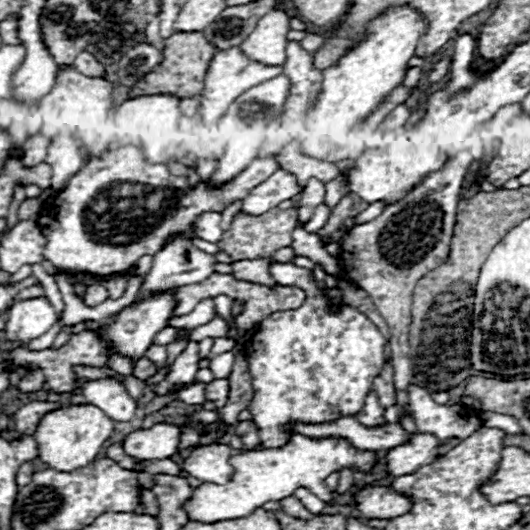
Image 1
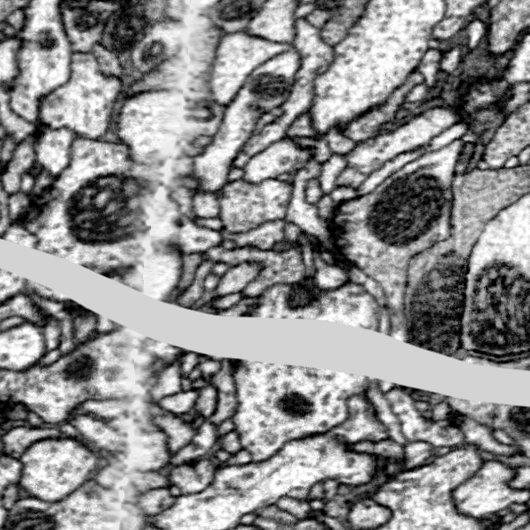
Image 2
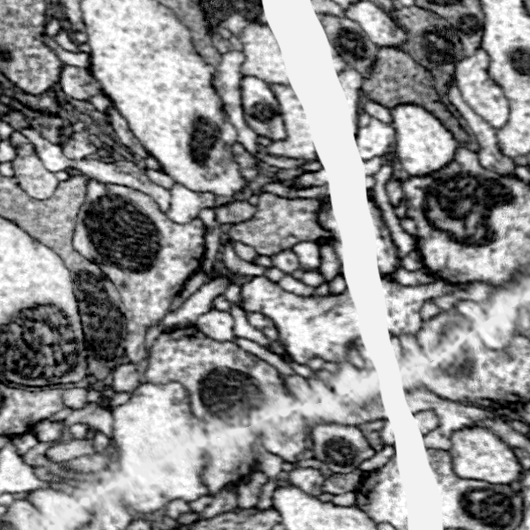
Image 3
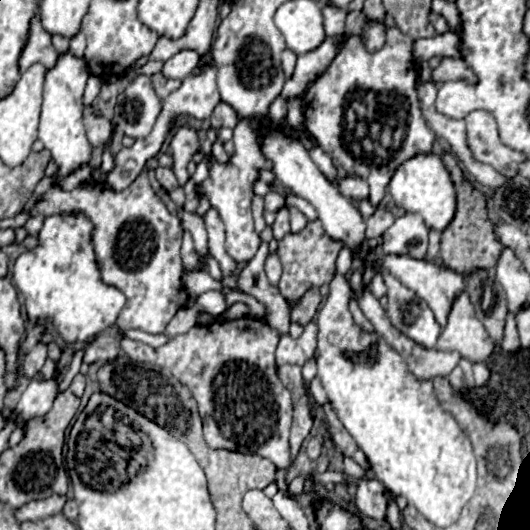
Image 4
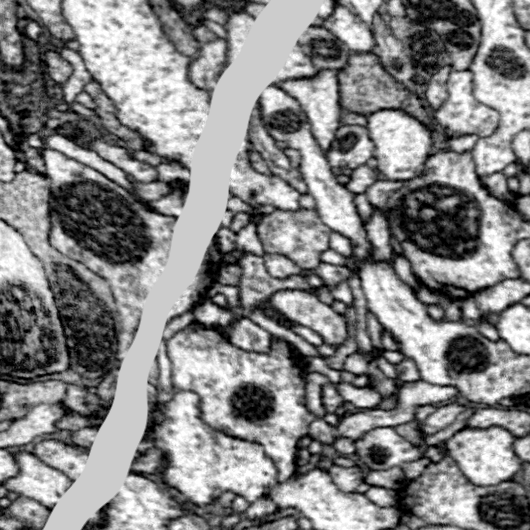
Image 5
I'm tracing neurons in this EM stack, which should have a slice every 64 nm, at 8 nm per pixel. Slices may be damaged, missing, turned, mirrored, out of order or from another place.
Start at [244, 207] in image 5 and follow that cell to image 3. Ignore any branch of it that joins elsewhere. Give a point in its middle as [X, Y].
[185, 205]

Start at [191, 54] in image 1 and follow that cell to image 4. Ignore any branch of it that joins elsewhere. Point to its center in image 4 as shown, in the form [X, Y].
[467, 242]

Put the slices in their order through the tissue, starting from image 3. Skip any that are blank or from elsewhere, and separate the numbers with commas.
3, 4, 5, 2, 1

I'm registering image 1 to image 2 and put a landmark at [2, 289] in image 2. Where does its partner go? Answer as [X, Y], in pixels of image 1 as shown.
[17, 264]

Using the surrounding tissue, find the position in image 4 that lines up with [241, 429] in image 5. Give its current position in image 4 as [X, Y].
[106, 251]

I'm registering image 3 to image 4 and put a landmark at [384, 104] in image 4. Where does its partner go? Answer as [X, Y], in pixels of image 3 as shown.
[480, 204]

